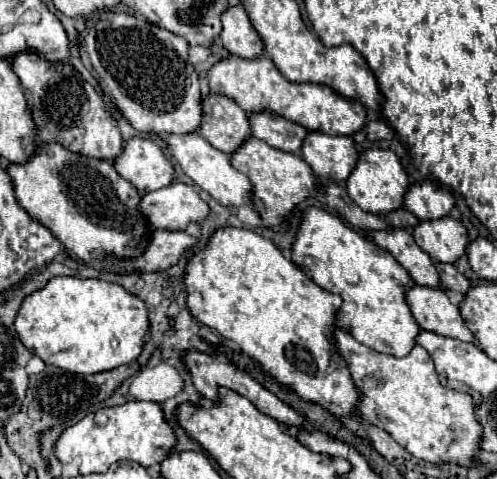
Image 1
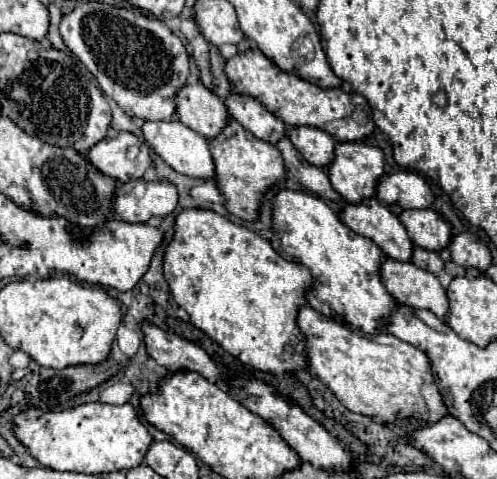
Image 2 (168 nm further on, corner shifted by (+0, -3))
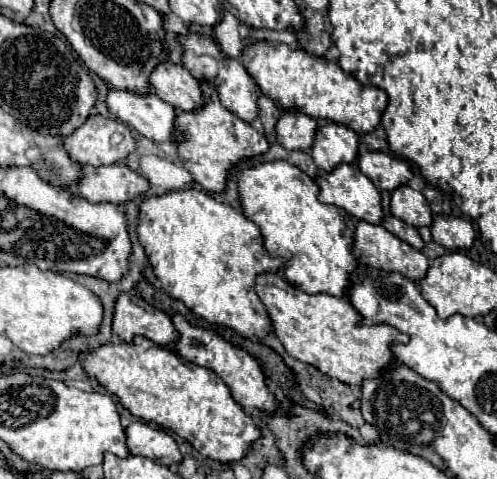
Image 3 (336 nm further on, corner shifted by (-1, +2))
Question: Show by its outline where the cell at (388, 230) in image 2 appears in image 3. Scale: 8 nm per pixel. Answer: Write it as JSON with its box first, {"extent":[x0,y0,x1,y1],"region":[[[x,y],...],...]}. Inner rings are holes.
{"extent":[315,163,383,225],"region":[[[341,163],[329,173],[319,171],[315,183],[319,185],[319,199],[323,203],[337,205],[349,215],[375,225],[383,221],[379,191],[355,165]]]}

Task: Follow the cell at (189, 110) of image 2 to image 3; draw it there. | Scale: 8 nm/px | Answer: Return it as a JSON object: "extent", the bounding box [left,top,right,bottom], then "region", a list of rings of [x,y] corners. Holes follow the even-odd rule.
{"extent":[149,61,205,111],"region":[[[163,61],[151,71],[149,85],[157,97],[181,111],[199,109],[205,101],[199,81],[195,81],[185,67],[171,61]]]}

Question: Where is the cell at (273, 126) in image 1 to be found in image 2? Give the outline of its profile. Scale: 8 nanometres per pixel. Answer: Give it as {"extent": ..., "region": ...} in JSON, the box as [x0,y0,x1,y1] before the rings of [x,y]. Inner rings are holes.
{"extent":[226,92,286,144],"region":[[[232,92],[226,98],[226,106],[230,116],[256,138],[270,144],[278,144],[286,136],[284,122],[276,118],[272,112],[268,112],[258,100]]]}

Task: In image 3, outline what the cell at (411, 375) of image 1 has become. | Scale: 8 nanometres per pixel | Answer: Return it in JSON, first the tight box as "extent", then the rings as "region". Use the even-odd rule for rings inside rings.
{"extent":[255,273,407,387],"region":[[[277,273],[257,275],[255,291],[267,309],[273,333],[283,343],[285,351],[291,357],[317,367],[321,373],[349,385],[359,387],[363,377],[377,377],[395,361],[395,357],[391,357],[389,343],[395,341],[395,337],[399,337],[399,341],[407,341],[403,333],[395,333],[389,325],[359,325],[359,313],[351,309],[347,297],[333,297],[327,293],[309,295]]]}

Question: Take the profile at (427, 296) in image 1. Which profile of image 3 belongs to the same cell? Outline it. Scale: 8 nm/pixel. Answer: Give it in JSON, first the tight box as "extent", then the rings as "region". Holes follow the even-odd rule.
{"extent":[353,221,429,281],"region":[[[357,221],[357,225],[355,225],[353,255],[355,255],[355,259],[359,259],[365,265],[371,265],[371,267],[383,269],[383,271],[399,271],[405,277],[411,277],[413,281],[423,277],[423,273],[427,273],[427,267],[429,267],[427,257],[419,249],[397,239],[393,233],[383,229],[383,225],[373,225],[367,221]]]}

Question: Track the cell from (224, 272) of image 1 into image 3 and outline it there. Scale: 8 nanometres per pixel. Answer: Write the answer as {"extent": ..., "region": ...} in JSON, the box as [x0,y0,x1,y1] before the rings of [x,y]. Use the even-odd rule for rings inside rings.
{"extent":[137,189,283,339],"region":[[[179,189],[169,191],[161,197],[143,197],[139,201],[139,217],[137,217],[137,237],[149,257],[155,277],[161,281],[165,293],[183,301],[195,315],[203,317],[209,323],[217,323],[223,327],[231,327],[243,337],[259,337],[263,339],[271,331],[271,319],[267,317],[267,309],[259,301],[255,293],[255,277],[265,271],[277,271],[283,261],[271,257],[263,249],[263,237],[259,227],[249,221],[241,211],[213,199],[203,189]]]}

